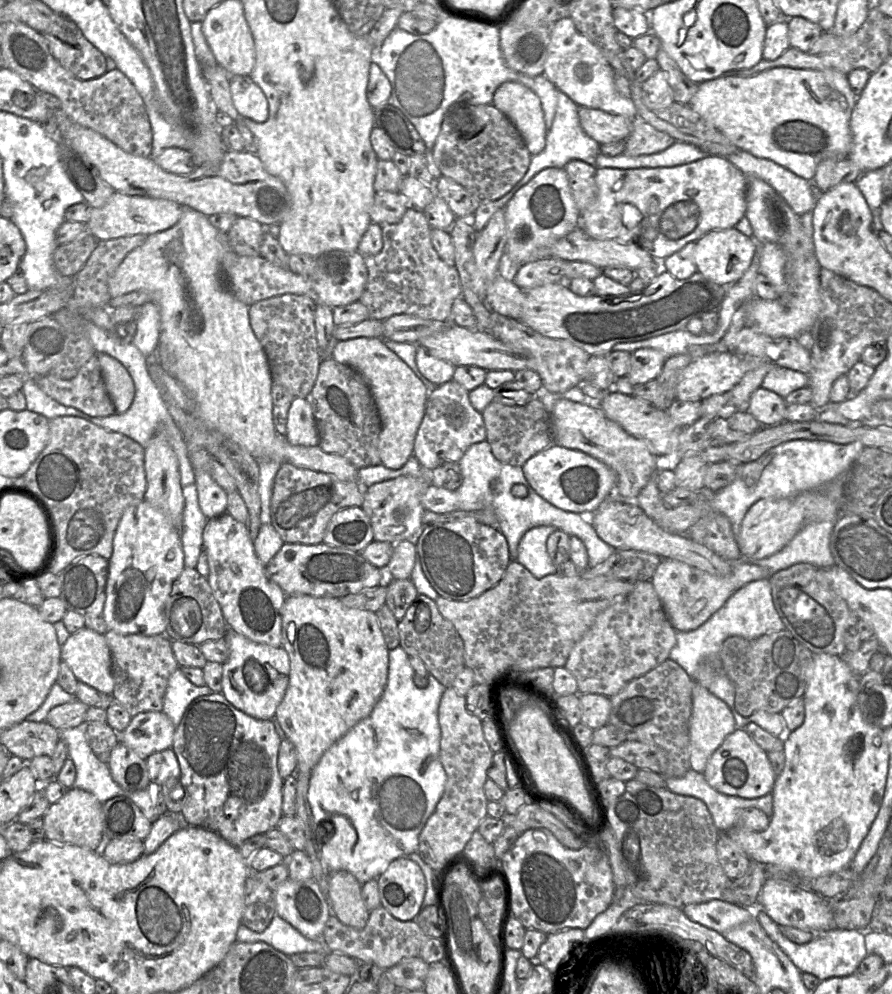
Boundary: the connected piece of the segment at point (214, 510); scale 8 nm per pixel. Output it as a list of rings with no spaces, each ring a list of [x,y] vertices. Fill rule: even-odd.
[[[194,470],[194,475],[198,503],[205,517],[209,520],[226,513],[228,492],[207,471]]]

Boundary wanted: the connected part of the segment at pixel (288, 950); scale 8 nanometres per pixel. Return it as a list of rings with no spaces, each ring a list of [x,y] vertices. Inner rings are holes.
[[[275,914],[269,926],[263,932],[250,930],[240,924],[236,941],[242,943],[265,942],[276,950],[291,956],[303,952],[330,953],[323,939],[308,939],[291,924]]]

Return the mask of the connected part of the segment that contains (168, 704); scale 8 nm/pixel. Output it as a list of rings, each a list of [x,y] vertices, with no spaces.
[[[179,666],[169,678],[162,711],[177,728],[188,706],[197,698],[212,693],[207,685],[196,686],[189,681]]]

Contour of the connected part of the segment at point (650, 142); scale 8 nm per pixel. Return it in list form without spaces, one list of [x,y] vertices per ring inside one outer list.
[[[637,117],[633,120],[633,129],[625,140],[623,154],[639,156],[660,152],[671,146],[676,140],[668,133],[660,131]]]

